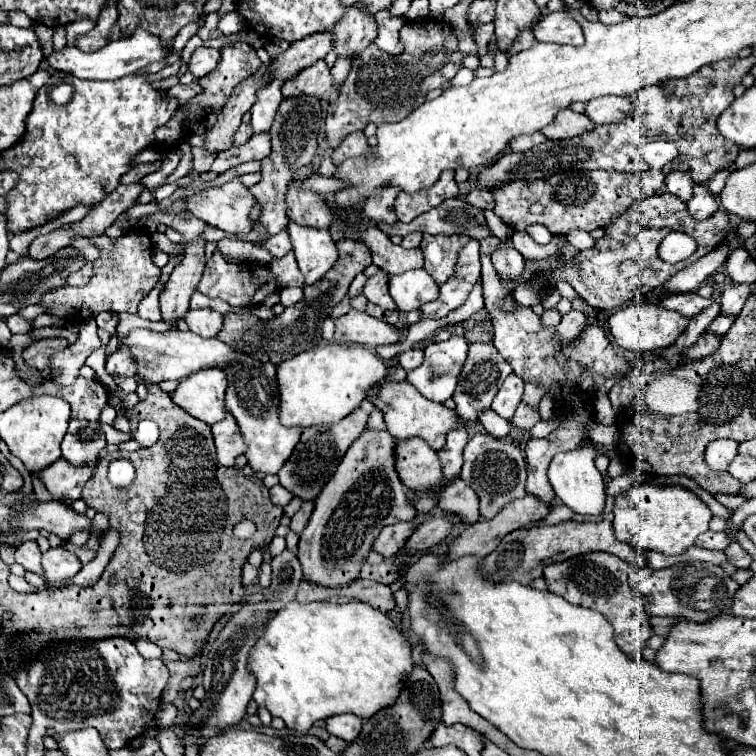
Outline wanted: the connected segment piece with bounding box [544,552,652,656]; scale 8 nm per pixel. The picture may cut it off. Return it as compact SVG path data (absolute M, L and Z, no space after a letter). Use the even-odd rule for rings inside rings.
M588 552L574 558L568 558L564 562L552 562L544 566L544 578L550 592L560 594L568 602L584 608L598 610L614 628L614 640L624 654L634 656L646 646L646 640L652 636L650 618L644 610L644 596L636 594L636 590L630 588L630 574L636 568L624 560L620 560L614 554L608 552Z

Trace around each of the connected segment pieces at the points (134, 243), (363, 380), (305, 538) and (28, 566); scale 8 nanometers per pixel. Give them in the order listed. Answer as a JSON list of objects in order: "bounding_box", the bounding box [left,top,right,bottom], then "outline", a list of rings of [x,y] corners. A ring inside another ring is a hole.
[{"bounding_box":[40,230,160,322],"outline":[[[130,230],[120,238],[108,238],[102,236],[90,236],[94,246],[100,250],[100,258],[94,260],[94,274],[90,282],[82,288],[74,286],[62,286],[52,288],[42,294],[40,306],[46,306],[46,314],[64,318],[66,322],[72,320],[86,320],[90,316],[96,316],[98,312],[114,312],[114,314],[136,314],[136,308],[140,300],[154,288],[154,284],[160,280],[160,268],[152,262],[152,240],[142,230]]]},{"bounding_box":[278,344,388,426],"outline":[[[326,344],[304,350],[278,366],[280,422],[284,426],[334,424],[352,414],[366,398],[370,386],[386,376],[388,364],[362,344]]]},{"bounding_box":[298,428,416,586],"outline":[[[366,428],[360,438],[352,442],[334,476],[316,498],[308,526],[300,534],[298,560],[304,578],[324,586],[344,586],[344,582],[358,578],[372,538],[376,538],[384,526],[414,520],[414,516],[416,508],[408,498],[408,488],[404,488],[396,474],[394,436],[386,430]]]},{"bounding_box":[16,540,42,574],"outline":[[[34,540],[24,542],[22,546],[16,548],[16,562],[22,564],[26,570],[36,574],[42,574],[42,566],[40,566],[40,550],[38,544]]]}]

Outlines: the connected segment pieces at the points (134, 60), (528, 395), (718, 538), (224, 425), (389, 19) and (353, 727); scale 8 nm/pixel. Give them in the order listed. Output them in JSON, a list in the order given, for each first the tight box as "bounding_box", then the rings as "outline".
[{"bounding_box":[48,26,170,80],"outline":[[[138,26],[130,36],[122,40],[112,40],[104,48],[96,52],[82,52],[78,48],[64,48],[60,52],[52,52],[48,56],[48,64],[56,70],[62,72],[72,72],[76,78],[86,78],[86,80],[116,80],[128,74],[136,74],[138,70],[154,64],[154,62],[164,62],[170,56],[170,50],[164,46],[160,36],[150,34],[142,26]]]},{"bounding_box":[520,384,544,408],"outline":[[[526,384],[526,390],[524,390],[520,402],[526,404],[526,406],[530,406],[530,408],[538,408],[538,402],[542,400],[542,396],[544,396],[544,390],[540,390],[538,386]]]},{"bounding_box":[696,532,728,550],"outline":[[[704,532],[700,534],[700,538],[696,538],[696,546],[704,546],[704,548],[710,548],[710,550],[724,550],[728,546],[728,538],[726,538],[726,532]]]},{"bounding_box":[212,412,244,466],"outline":[[[226,412],[226,418],[212,424],[212,436],[216,444],[216,456],[222,466],[232,466],[234,458],[244,452],[244,442],[242,434],[238,430],[236,420],[232,418],[230,412]]]},{"bounding_box":[376,10,404,54],"outline":[[[380,10],[376,14],[376,20],[378,20],[376,46],[388,54],[398,54],[402,50],[402,46],[398,42],[398,32],[404,26],[404,20],[398,16],[392,16],[390,10]]]},{"bounding_box":[326,714,362,742],"outline":[[[336,714],[326,720],[326,730],[346,742],[352,742],[362,730],[362,718],[356,714]]]}]

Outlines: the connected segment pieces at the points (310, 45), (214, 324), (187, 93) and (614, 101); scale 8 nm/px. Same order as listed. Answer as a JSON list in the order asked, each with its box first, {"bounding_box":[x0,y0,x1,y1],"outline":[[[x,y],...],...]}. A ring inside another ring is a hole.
[{"bounding_box":[272,30,334,78],"outline":[[[320,30],[312,36],[296,40],[286,52],[274,58],[272,78],[292,78],[298,70],[312,66],[312,62],[324,58],[334,48],[334,32]]]},{"bounding_box":[184,308,222,338],"outline":[[[212,308],[190,310],[184,320],[186,320],[188,328],[192,332],[200,334],[202,338],[214,338],[222,328],[222,314],[212,310]]]},{"bounding_box":[168,80,204,104],"outline":[[[194,80],[194,82],[190,82],[190,84],[176,84],[176,86],[172,86],[172,88],[168,90],[168,98],[176,98],[176,100],[182,104],[182,102],[194,98],[194,96],[200,94],[200,92],[204,92],[204,88]]]},{"bounding_box":[584,96,632,124],"outline":[[[602,96],[586,102],[584,114],[594,124],[608,124],[622,120],[628,112],[632,112],[632,104],[622,96]]]}]

